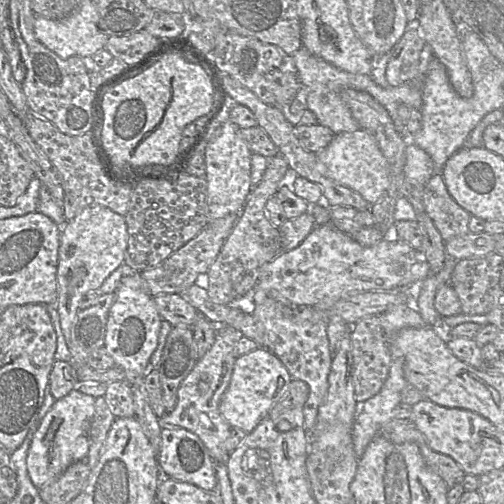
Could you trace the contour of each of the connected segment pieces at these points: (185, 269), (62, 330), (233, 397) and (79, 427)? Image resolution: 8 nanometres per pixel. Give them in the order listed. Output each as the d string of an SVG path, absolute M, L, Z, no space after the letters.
M229 214L208 223L185 245L175 251L155 268L139 273L144 281L144 290L155 297L163 294L178 294L194 285L199 274L205 273L216 259L225 240L231 233L238 218L237 214Z
M89 206L86 207L80 214L78 214L75 218L72 220L66 221L64 226L61 226L61 236L60 236L60 245L58 250L58 266L57 266L57 286L58 286L58 297L57 297L57 303L55 305L49 305L48 311L51 315L51 319L56 331L57 337L64 336L64 340L66 342L66 330L72 328L76 318L77 314L79 312L79 303L84 295L86 295L89 292L95 291L100 288L100 286L103 284L105 279L118 267L120 267L124 263L124 257L125 252L127 249L128 244L128 232L127 232L127 225L125 222L125 217L123 215L120 215L111 209L105 207L105 206Z
M257 347L237 358L229 385L224 392L220 411L232 428L251 433L286 393L292 378L282 361L269 350Z
M78 390L57 400L40 419L31 434L27 451L27 470L32 483L40 490L56 481L72 464L89 450L88 430L95 412L96 398Z

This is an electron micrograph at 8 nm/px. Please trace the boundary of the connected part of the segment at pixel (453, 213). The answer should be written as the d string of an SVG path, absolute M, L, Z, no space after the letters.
M440 173L432 176L424 185L423 204L445 242L469 233L472 215L452 198Z

